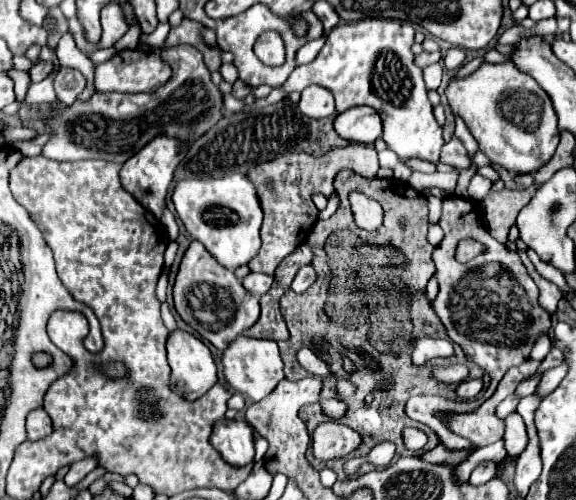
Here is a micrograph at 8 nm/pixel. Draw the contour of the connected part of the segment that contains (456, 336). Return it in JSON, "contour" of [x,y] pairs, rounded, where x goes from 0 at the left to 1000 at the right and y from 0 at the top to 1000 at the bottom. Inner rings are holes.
{"contour":[[[773,394],[762,450],[773,474],[752,502],[752,522],[759,534],[755,554],[762,562],[762,590],[752,606],[752,618],[762,630],[766,646],[773,650],[776,670],[793,690],[800,690],[800,698],[818,722],[845,738],[856,762],[845,786],[825,802],[783,802],[773,794],[714,794],[707,806],[707,830],[748,854],[776,898],[807,898],[814,894],[814,882],[776,862],[776,854],[759,838],[759,822],[780,818],[780,822],[804,826],[804,822],[828,818],[842,798],[856,790],[877,742],[918,718],[918,702],[932,670],[957,654],[957,634],[936,614],[932,606],[936,578],[929,562],[915,550],[905,518],[894,506],[880,502],[877,490],[870,490],[849,470],[849,462],[839,454],[832,438],[832,422],[825,418],[821,402],[814,398],[807,402],[800,394]],[[814,470],[835,470],[835,486],[842,490],[842,502],[814,526],[797,526],[790,518],[790,494],[797,490],[797,482],[811,478]]]}

